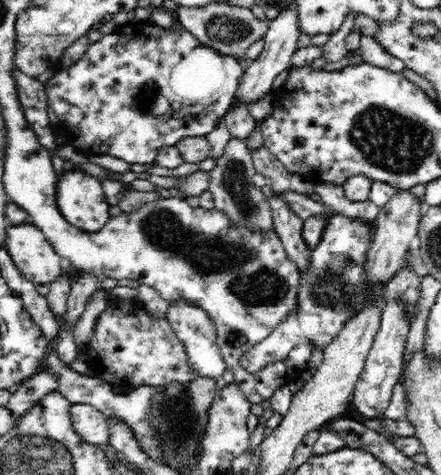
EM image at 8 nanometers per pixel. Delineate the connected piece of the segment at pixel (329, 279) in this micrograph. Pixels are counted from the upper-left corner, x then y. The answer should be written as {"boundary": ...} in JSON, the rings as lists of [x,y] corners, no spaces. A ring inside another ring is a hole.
{"boundary":[[[285,191],[285,201],[289,208],[298,214],[303,220],[317,214],[326,214],[326,227],[324,233],[317,243],[311,248],[313,266],[309,274],[301,274],[299,281],[299,306],[295,313],[286,318],[278,328],[262,342],[255,344],[248,352],[245,352],[239,364],[246,372],[265,371],[271,363],[284,360],[288,353],[293,351],[300,344],[314,344],[315,349],[325,351],[328,344],[339,335],[340,329],[365,306],[367,299],[383,301],[386,305],[393,300],[398,300],[405,305],[405,311],[409,319],[413,320],[418,311],[419,298],[421,298],[419,276],[404,264],[393,280],[373,292],[366,292],[364,288],[364,262],[367,258],[368,247],[371,246],[374,227],[359,219],[351,219],[343,213],[339,214],[327,208],[322,202],[316,202],[301,193]]]}

